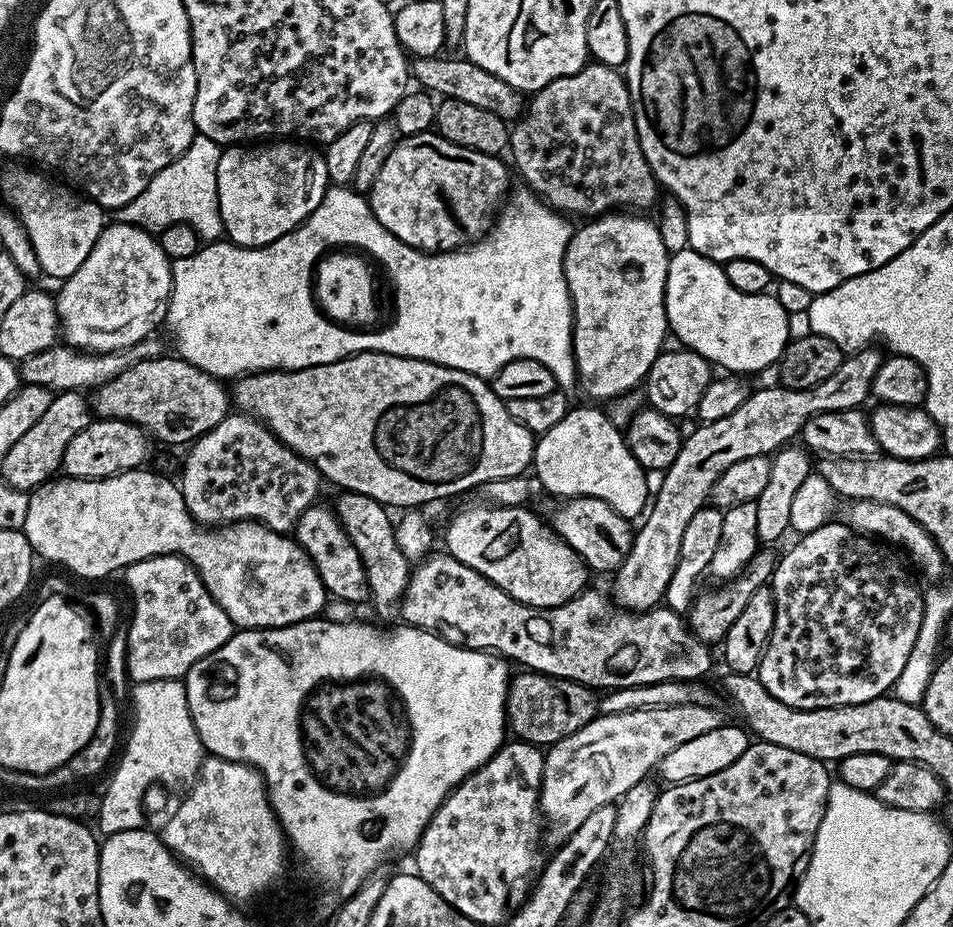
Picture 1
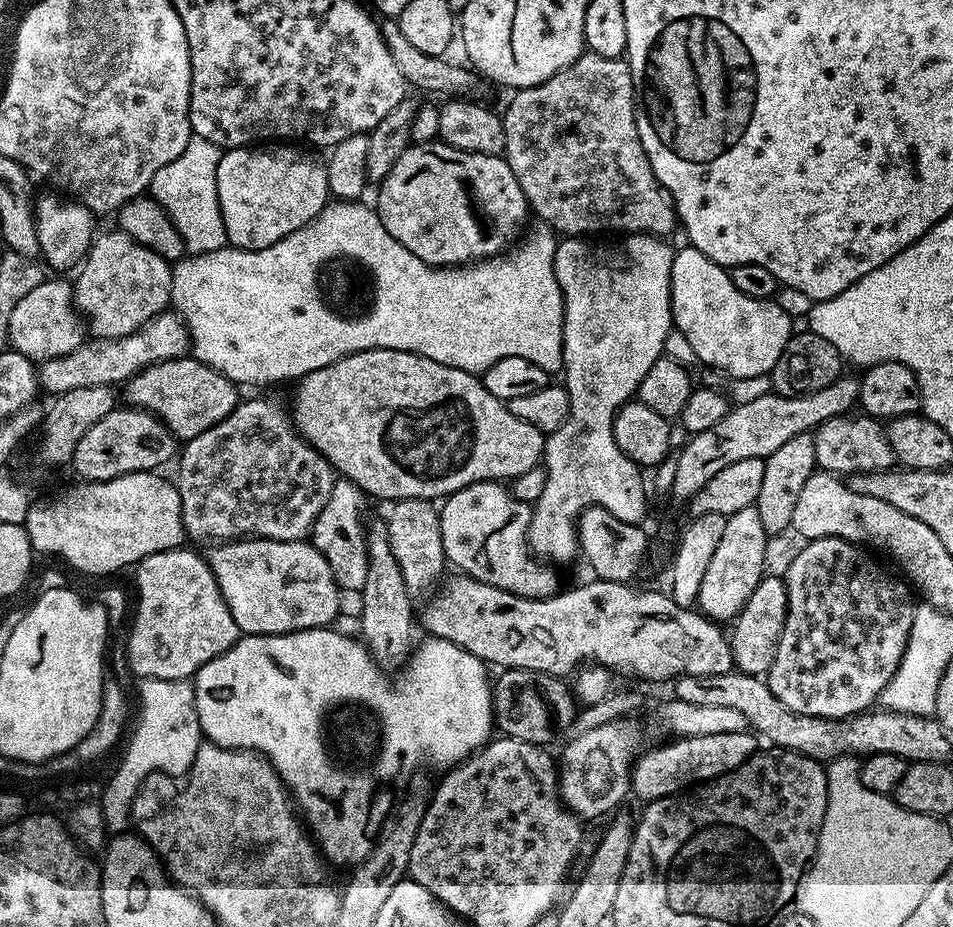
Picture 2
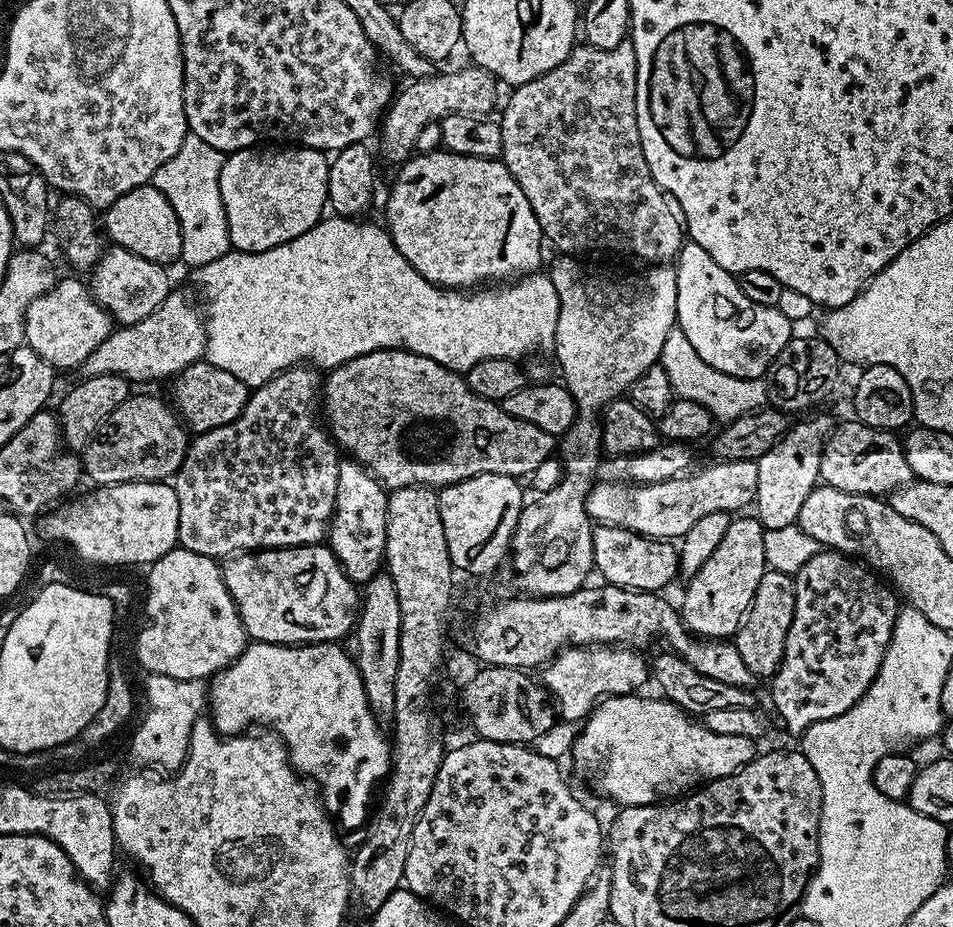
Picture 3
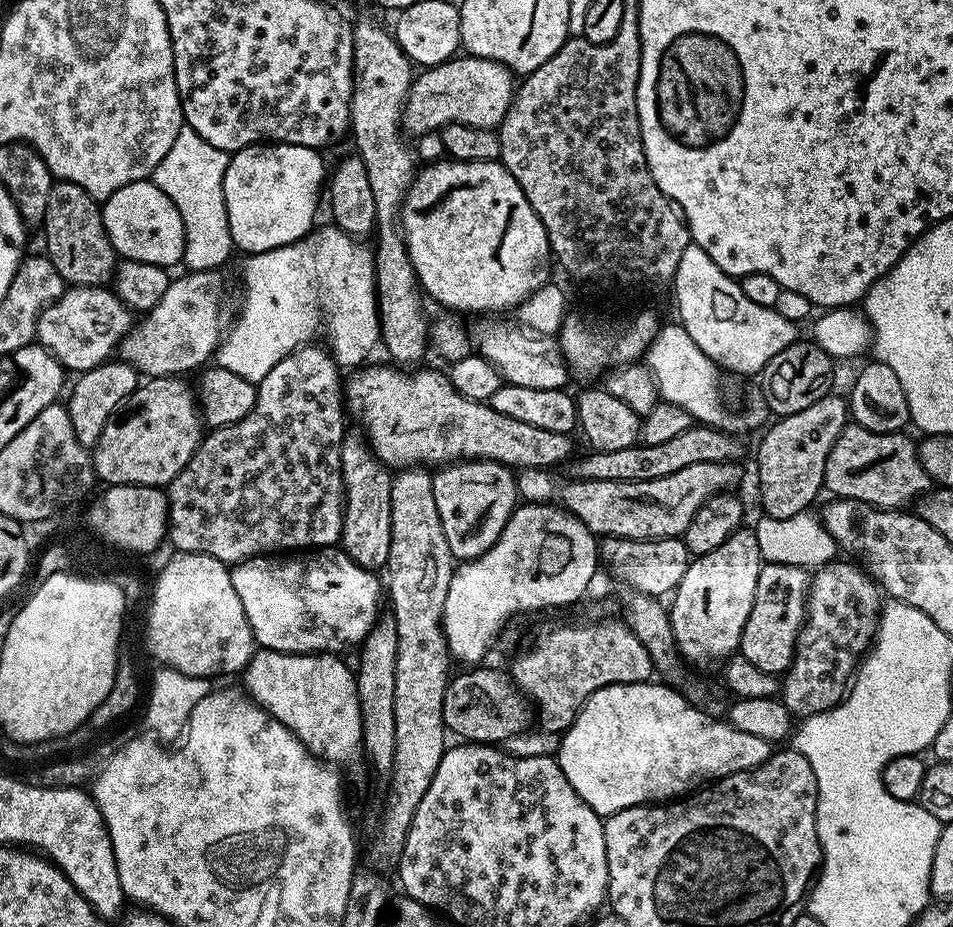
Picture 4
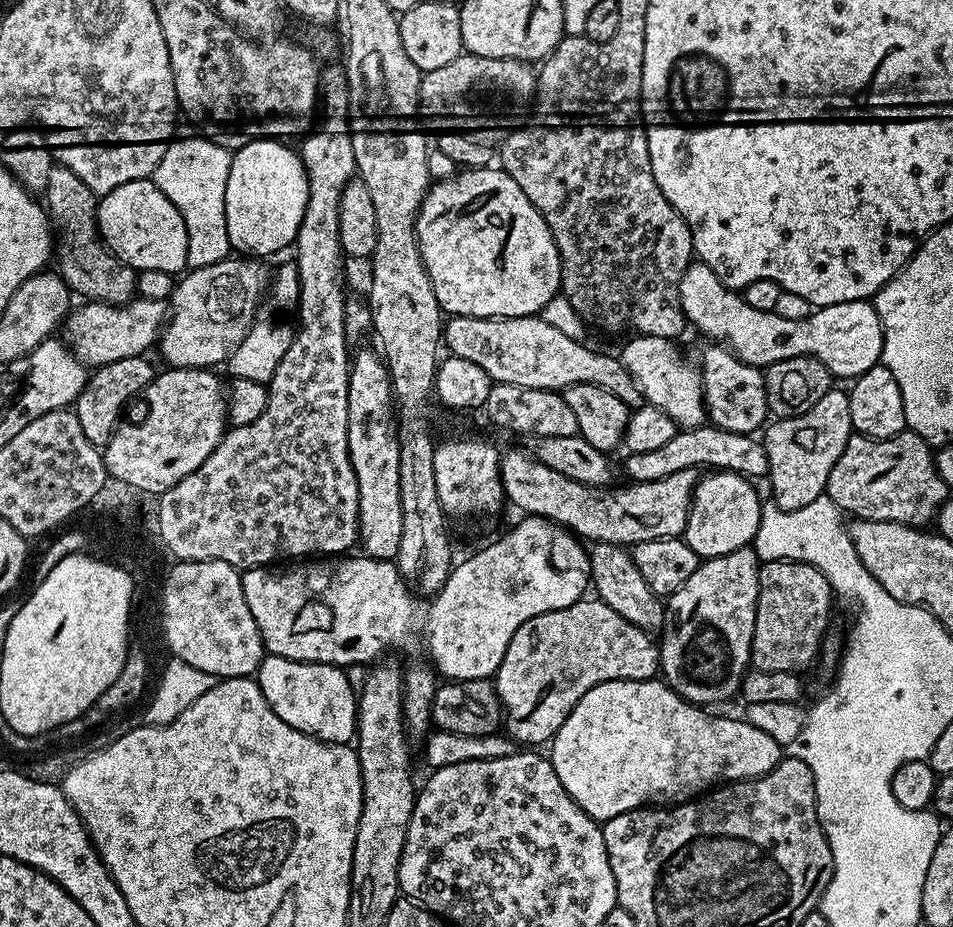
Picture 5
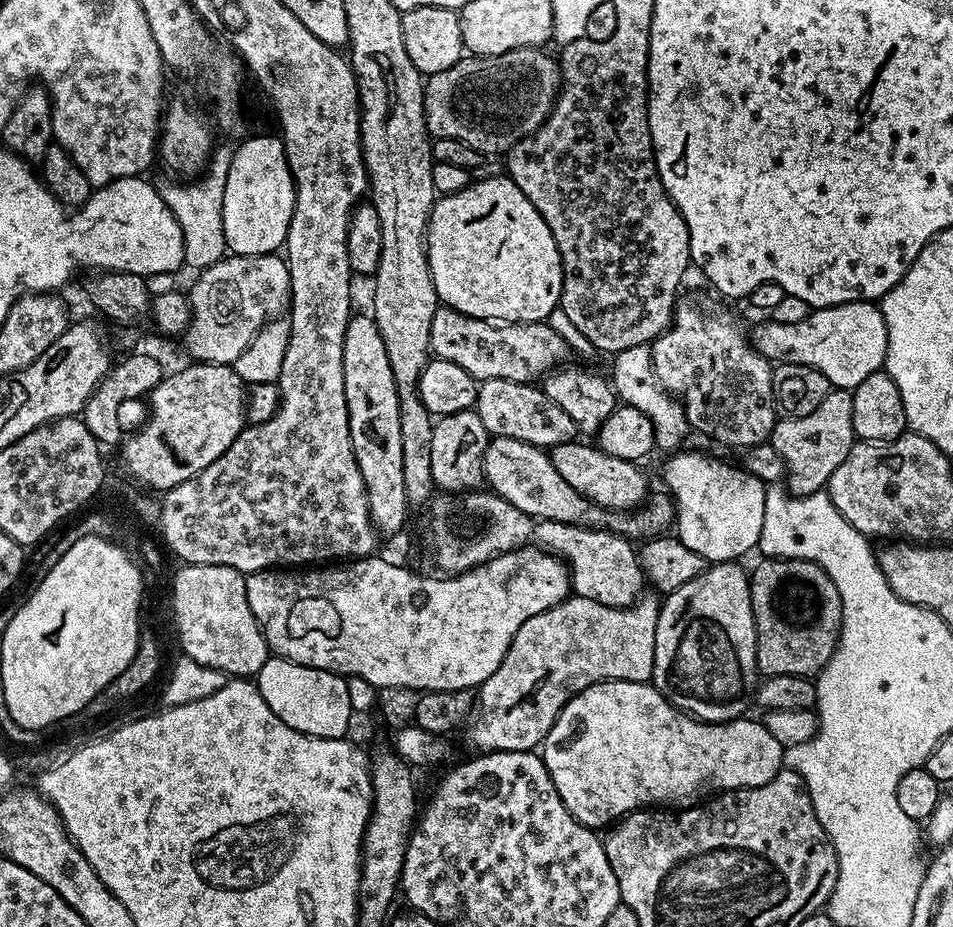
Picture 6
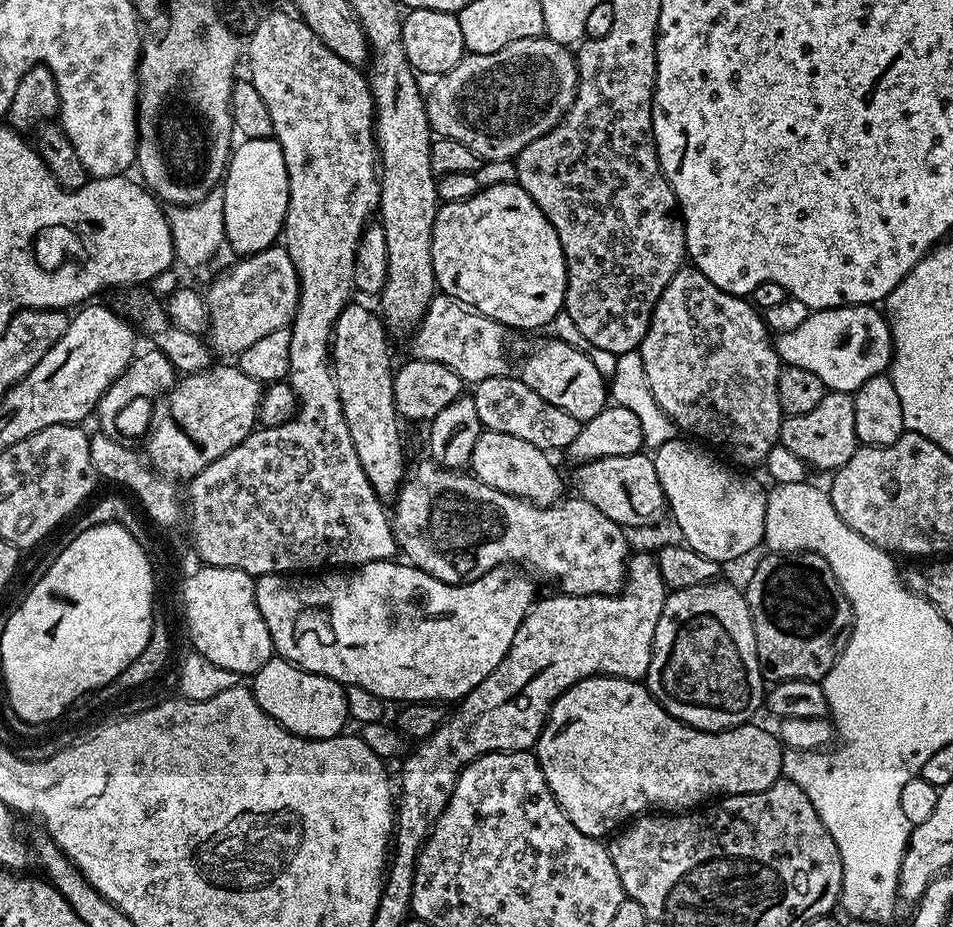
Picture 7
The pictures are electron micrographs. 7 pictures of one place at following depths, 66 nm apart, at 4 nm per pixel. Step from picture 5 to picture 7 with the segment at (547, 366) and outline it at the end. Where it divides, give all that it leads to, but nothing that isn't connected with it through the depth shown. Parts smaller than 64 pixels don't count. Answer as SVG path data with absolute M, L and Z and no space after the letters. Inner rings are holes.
M440 292L432 297L426 314L417 324L411 337L411 353L415 359L445 365L454 370L464 383L475 386L486 378L509 375L508 344L504 341L504 335L504 325Z

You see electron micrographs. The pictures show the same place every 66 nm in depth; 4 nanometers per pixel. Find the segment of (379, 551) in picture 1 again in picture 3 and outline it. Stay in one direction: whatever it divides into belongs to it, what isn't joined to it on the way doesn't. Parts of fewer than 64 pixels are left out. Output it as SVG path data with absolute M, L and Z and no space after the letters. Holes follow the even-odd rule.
M386 574L373 576L363 585L362 599L358 604L358 619L354 625L354 637L356 636L354 659L362 678L362 686L366 690L368 705L372 707L372 713L378 718L391 717L394 710L394 678L398 674L398 638L401 626L402 610L398 610L398 590L394 590L394 582Z

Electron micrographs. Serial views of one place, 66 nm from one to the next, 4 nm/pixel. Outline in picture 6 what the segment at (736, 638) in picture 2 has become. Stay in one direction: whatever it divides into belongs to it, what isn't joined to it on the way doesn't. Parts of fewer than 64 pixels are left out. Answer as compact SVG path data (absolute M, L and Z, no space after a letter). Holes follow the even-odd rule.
M764 558L756 569L751 569L752 609L756 623L756 671L761 677L815 677L830 662L840 638L842 598L838 586L813 560L785 560Z

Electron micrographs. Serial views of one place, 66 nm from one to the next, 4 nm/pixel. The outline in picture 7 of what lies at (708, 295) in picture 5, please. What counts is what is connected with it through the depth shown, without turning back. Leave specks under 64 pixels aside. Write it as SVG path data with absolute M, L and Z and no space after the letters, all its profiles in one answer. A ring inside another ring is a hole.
M850 304L847 308L809 311L802 326L775 337L776 352L787 367L818 374L825 389L855 394L870 378L887 373L893 361L892 329L885 313L878 309L870 304Z

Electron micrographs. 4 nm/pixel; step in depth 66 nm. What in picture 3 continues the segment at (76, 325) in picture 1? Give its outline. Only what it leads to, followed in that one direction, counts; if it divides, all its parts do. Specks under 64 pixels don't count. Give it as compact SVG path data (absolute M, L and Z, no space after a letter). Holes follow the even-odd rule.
M112 246L102 252L96 267L90 272L92 296L117 325L142 322L142 318L154 314L154 310L162 306L169 294L168 276L164 272L167 272L165 265L150 262L125 248Z

